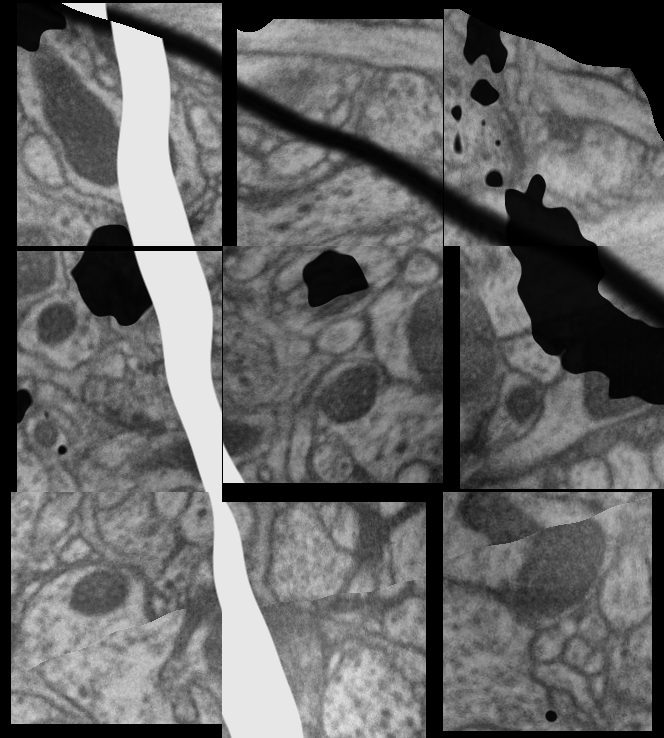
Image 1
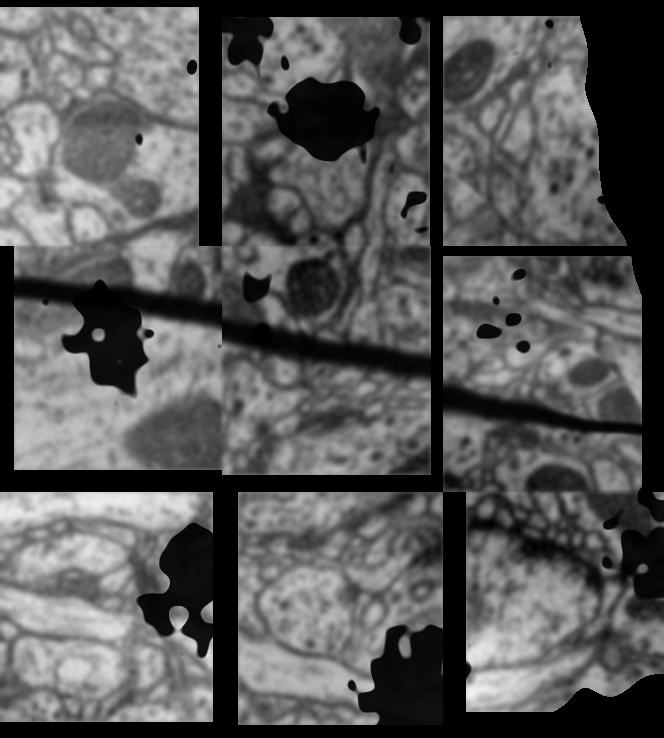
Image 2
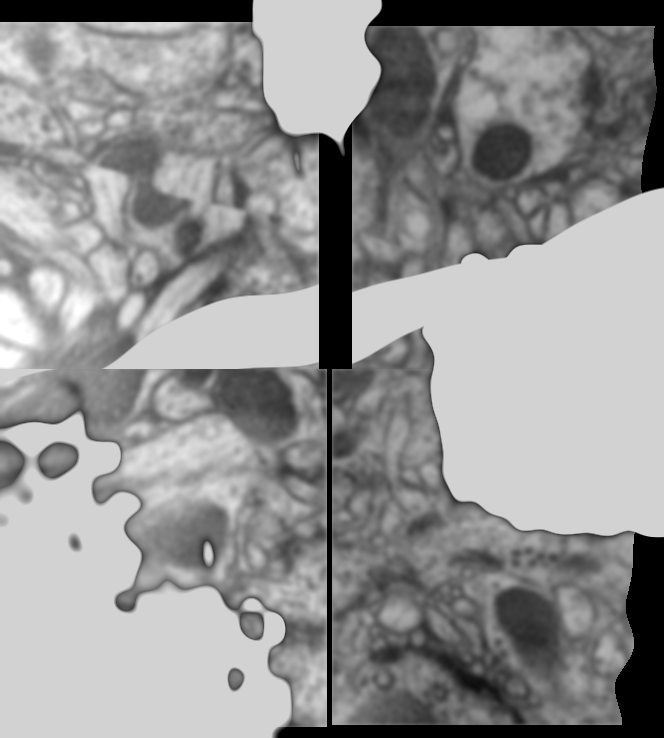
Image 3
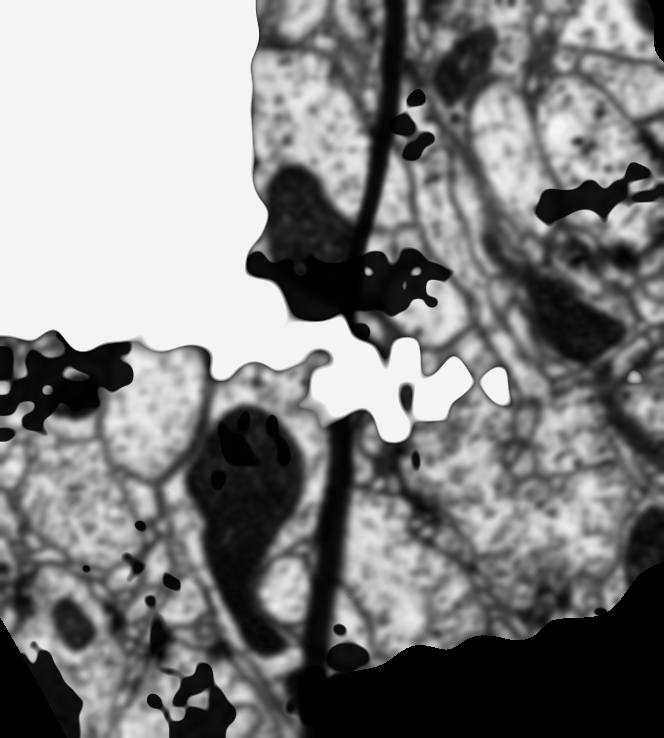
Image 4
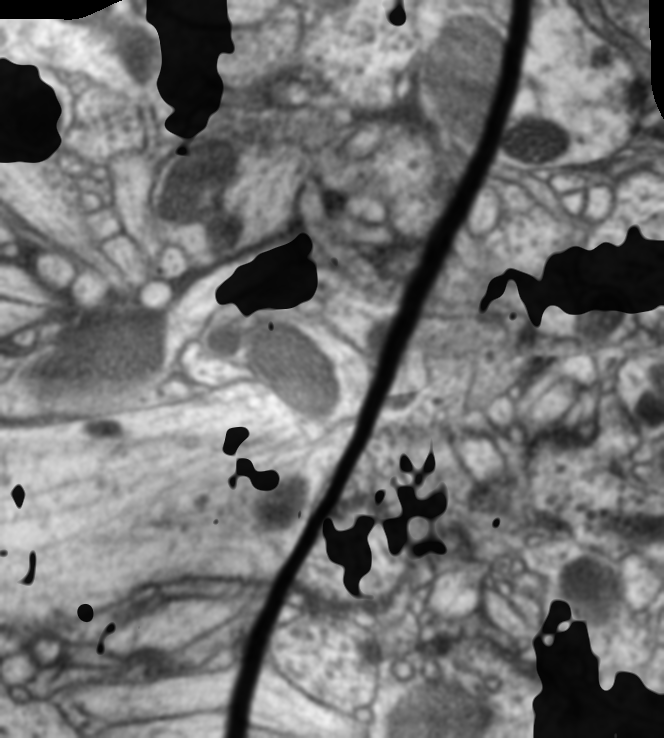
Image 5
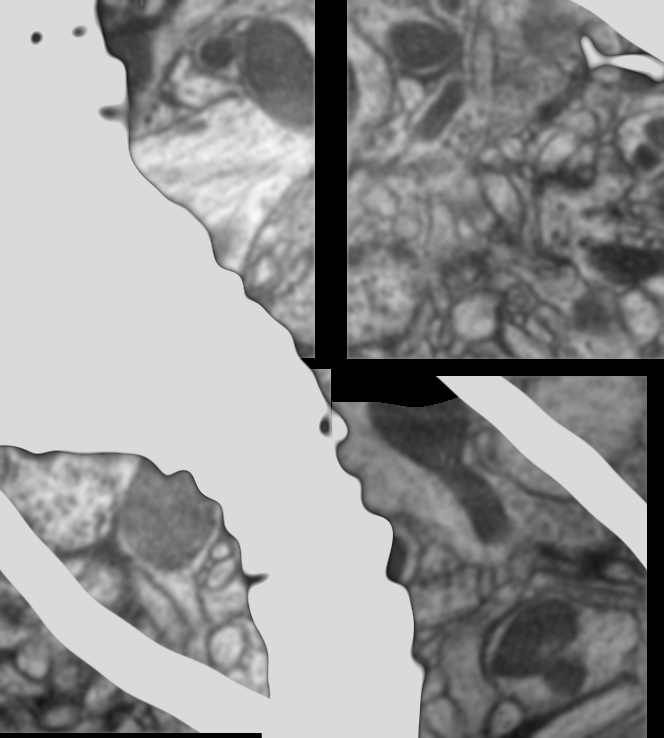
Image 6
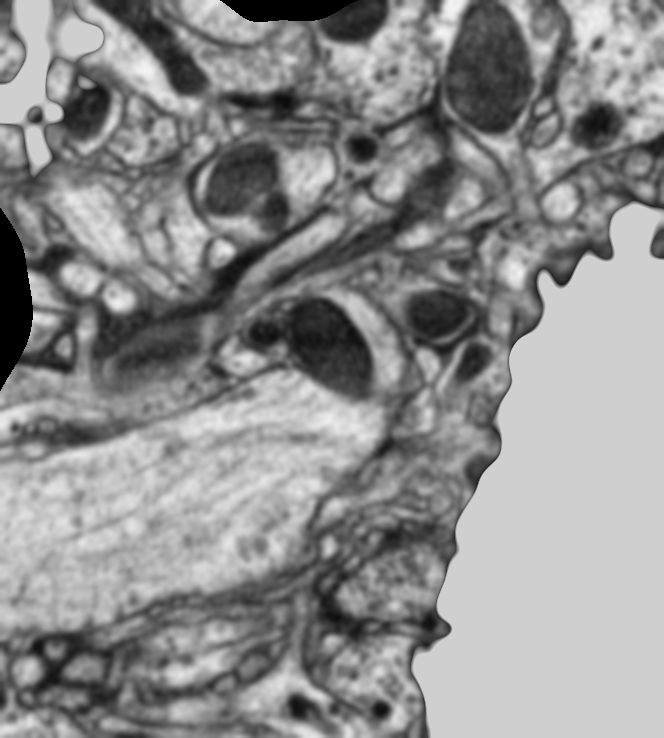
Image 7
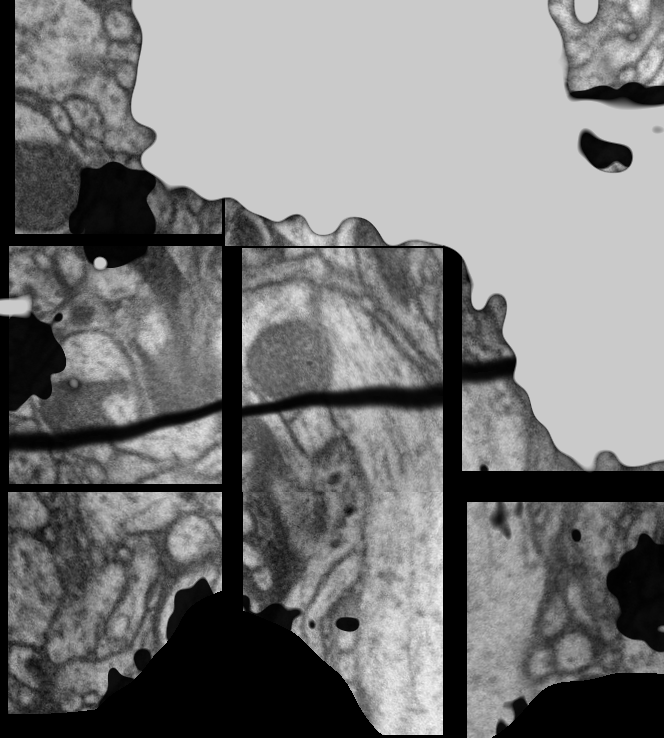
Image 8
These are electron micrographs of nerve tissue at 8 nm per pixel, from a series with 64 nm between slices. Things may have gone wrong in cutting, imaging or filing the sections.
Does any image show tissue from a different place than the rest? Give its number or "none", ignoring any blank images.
4

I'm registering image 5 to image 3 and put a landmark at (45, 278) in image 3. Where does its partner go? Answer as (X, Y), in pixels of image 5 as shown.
(52, 259)

